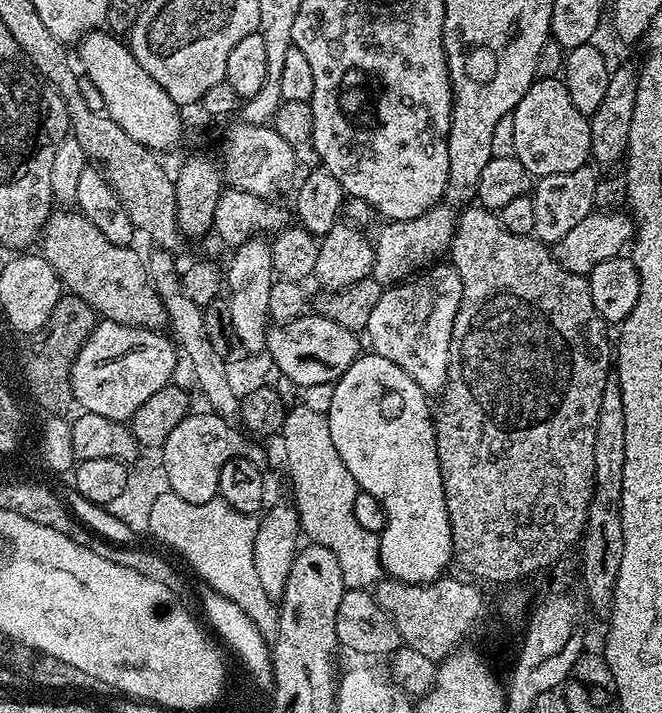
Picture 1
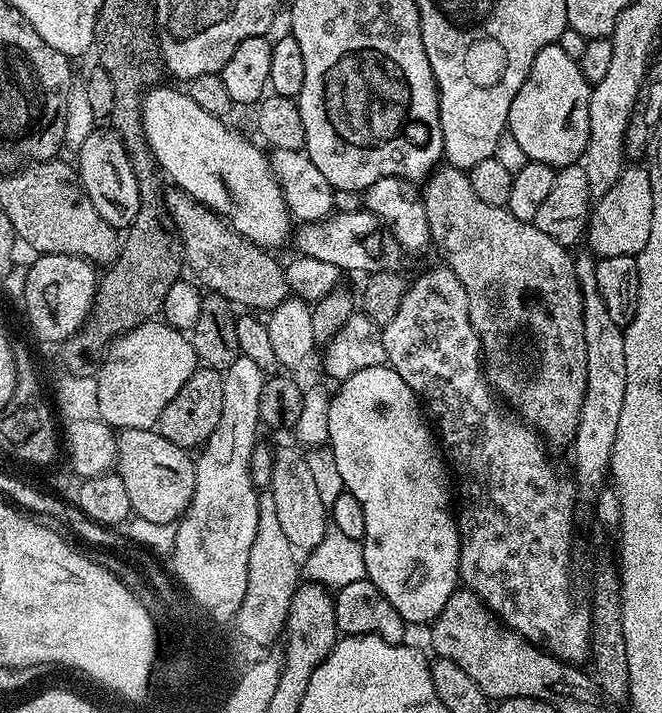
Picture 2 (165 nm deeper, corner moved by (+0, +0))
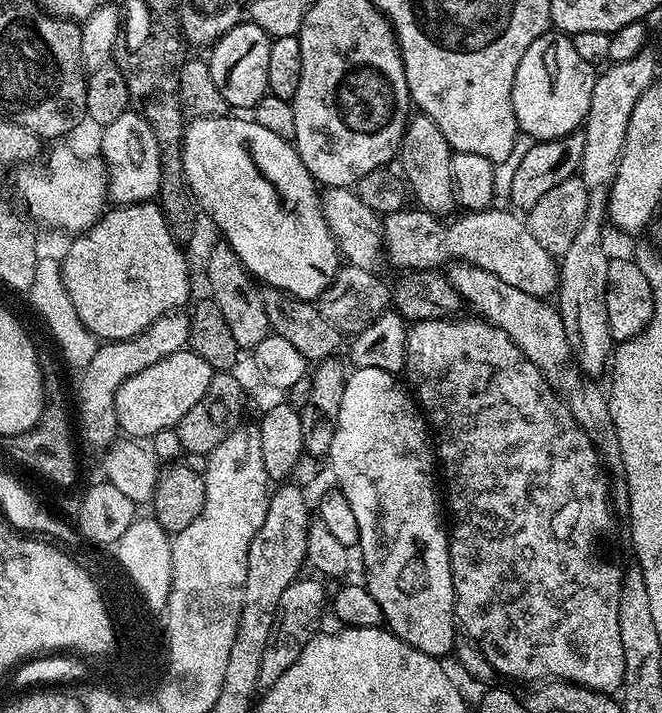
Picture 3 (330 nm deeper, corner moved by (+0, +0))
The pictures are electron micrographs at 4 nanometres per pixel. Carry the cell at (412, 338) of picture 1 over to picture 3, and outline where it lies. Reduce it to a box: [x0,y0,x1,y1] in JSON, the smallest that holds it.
[403,318,626,694]

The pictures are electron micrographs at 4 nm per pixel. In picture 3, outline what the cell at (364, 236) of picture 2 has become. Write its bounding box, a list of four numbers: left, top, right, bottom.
[382,207,558,298]

